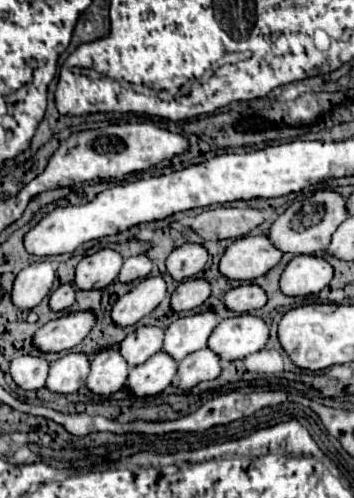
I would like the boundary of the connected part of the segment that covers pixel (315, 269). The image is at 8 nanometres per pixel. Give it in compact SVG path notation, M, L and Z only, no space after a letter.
M295 256L281 274L281 292L285 296L319 294L333 278L333 268L317 256Z

